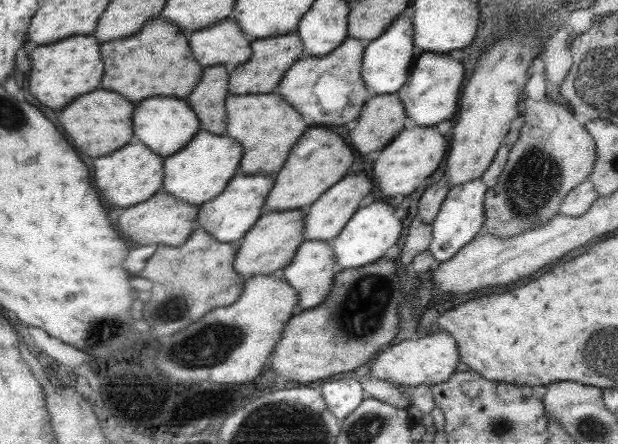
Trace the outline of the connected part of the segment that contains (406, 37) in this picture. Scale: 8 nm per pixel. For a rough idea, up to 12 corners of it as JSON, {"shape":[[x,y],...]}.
{"shape":[[398,17],[364,50],[372,94],[397,94],[418,54],[412,19]]}

